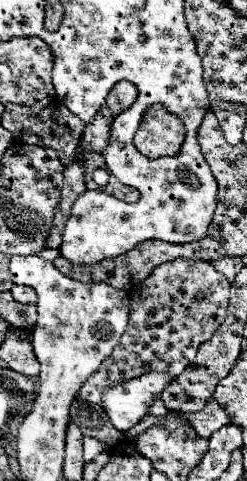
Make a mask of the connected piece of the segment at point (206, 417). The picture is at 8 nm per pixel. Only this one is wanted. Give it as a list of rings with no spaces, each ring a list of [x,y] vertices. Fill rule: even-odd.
[[[210,400],[200,412],[194,412],[194,414],[178,412],[178,416],[182,420],[188,420],[202,438],[210,438],[212,432],[228,424],[228,414],[224,412],[224,408],[220,408],[220,404],[216,404],[216,400]]]

